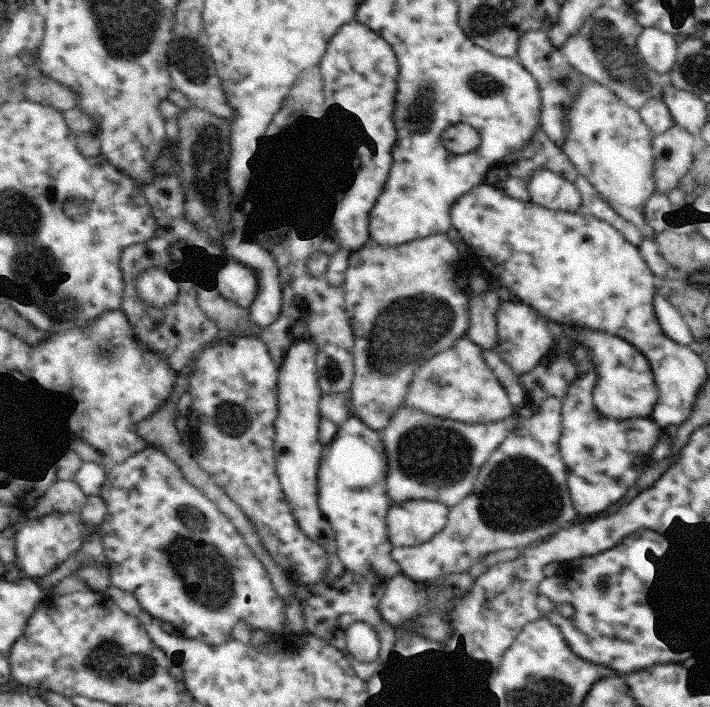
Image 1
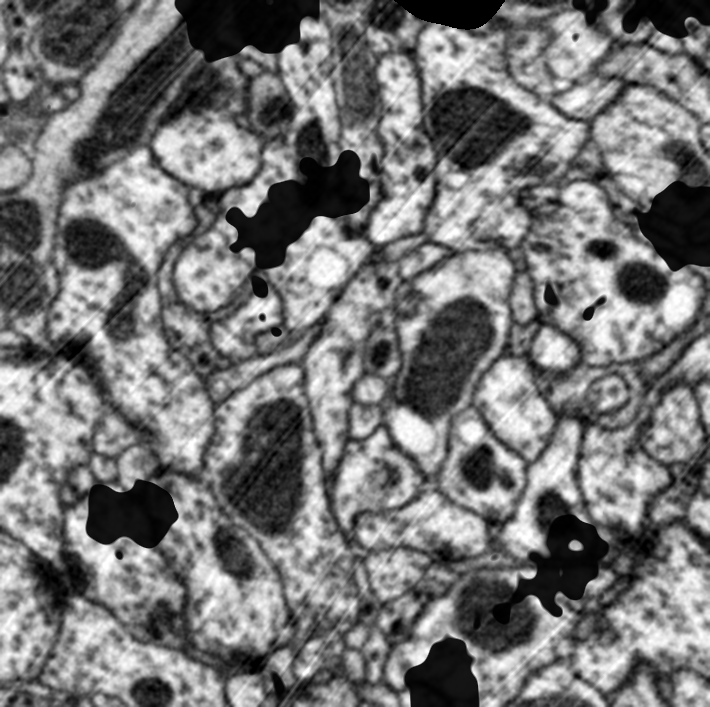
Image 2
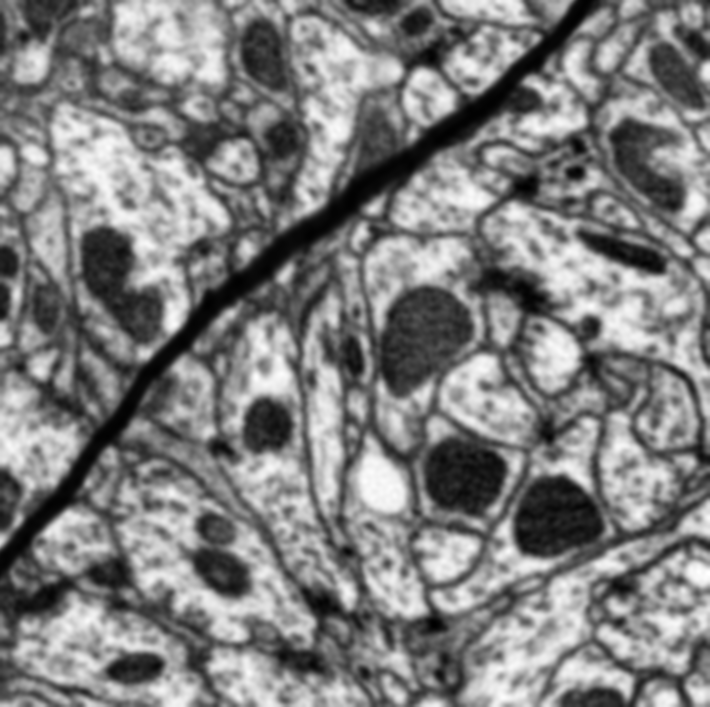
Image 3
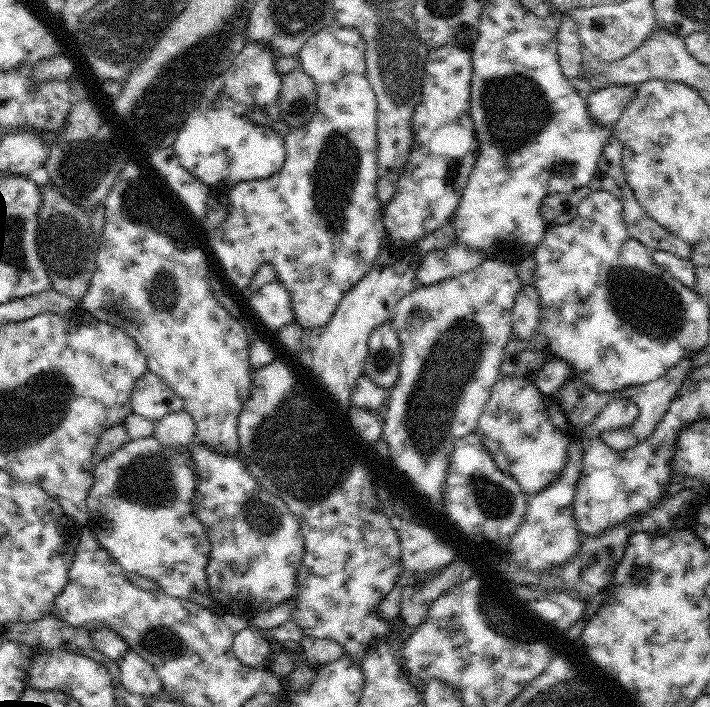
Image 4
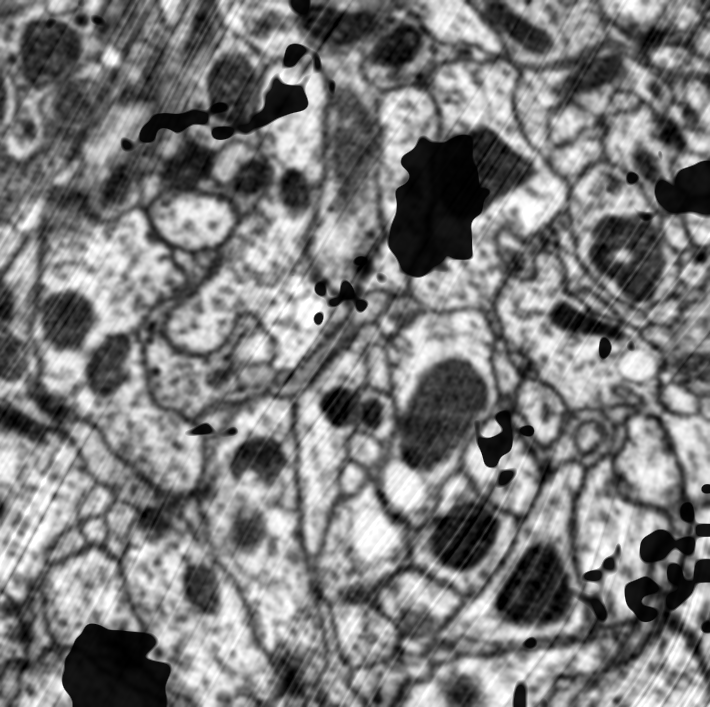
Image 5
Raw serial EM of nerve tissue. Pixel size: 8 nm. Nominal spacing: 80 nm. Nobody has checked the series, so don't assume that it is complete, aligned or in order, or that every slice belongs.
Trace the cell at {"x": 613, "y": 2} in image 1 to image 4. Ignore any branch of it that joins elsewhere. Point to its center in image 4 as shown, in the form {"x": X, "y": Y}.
{"x": 664, "y": 57}

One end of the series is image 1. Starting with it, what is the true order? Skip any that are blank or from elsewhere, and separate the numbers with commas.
1, 3, 5, 2, 4

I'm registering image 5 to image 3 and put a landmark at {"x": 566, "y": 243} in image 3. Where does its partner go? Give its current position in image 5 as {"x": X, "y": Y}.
{"x": 551, "y": 318}

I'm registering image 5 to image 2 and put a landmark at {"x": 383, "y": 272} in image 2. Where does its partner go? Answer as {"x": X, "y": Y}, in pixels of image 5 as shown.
{"x": 369, "y": 320}

